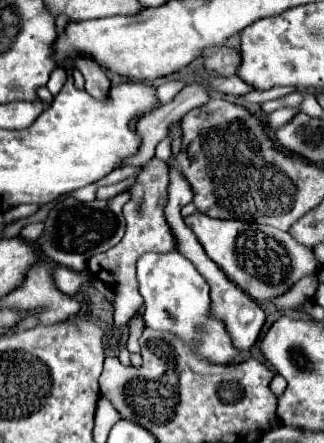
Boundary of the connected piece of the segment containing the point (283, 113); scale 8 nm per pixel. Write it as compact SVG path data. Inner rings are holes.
M279 109L279 111L273 111L271 115L267 115L265 123L267 123L269 129L277 129L277 127L285 125L297 111L299 111L299 109Z

